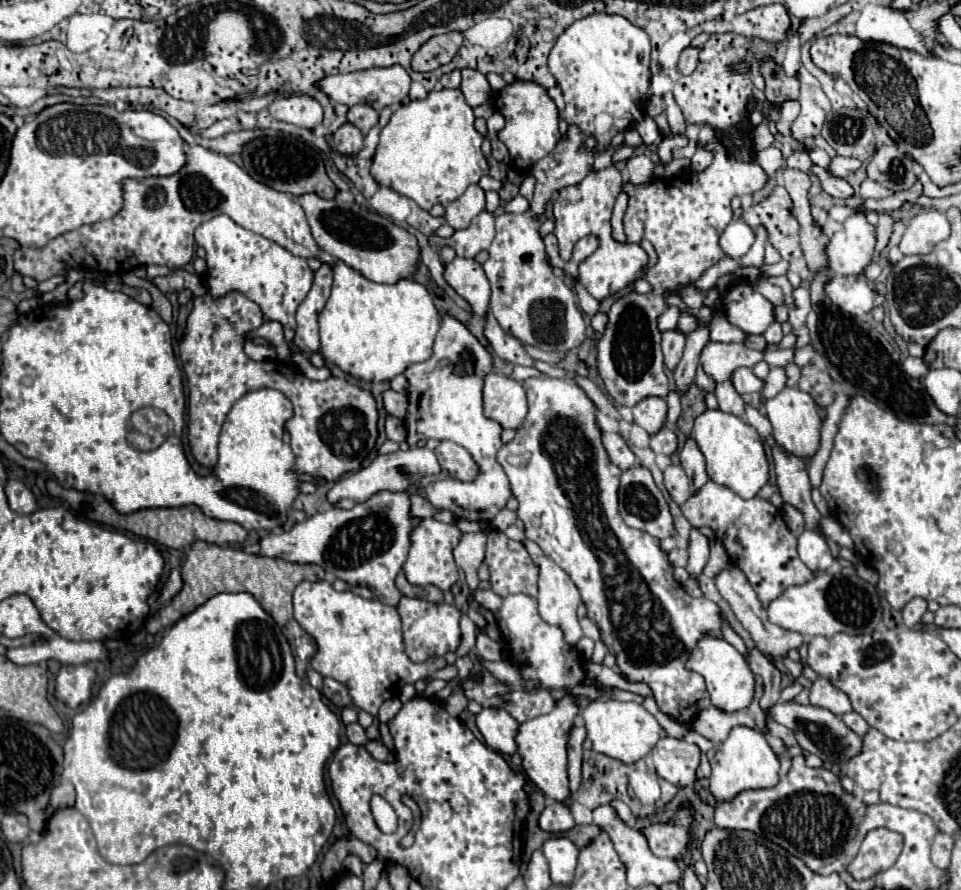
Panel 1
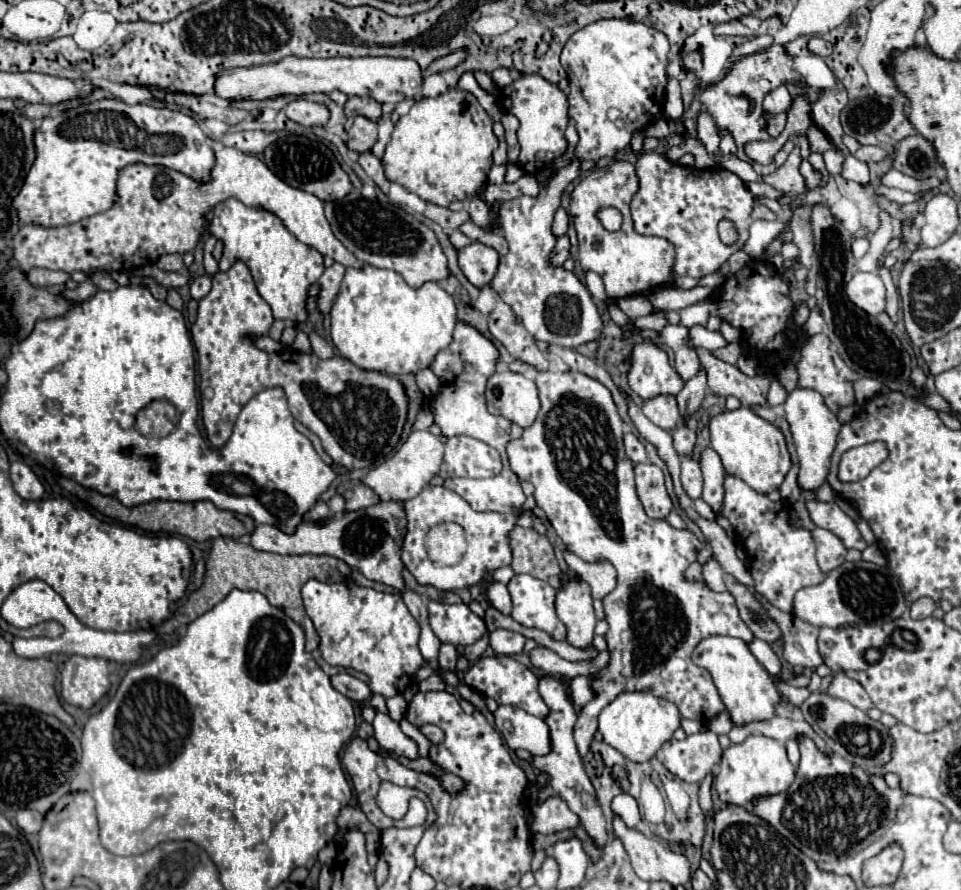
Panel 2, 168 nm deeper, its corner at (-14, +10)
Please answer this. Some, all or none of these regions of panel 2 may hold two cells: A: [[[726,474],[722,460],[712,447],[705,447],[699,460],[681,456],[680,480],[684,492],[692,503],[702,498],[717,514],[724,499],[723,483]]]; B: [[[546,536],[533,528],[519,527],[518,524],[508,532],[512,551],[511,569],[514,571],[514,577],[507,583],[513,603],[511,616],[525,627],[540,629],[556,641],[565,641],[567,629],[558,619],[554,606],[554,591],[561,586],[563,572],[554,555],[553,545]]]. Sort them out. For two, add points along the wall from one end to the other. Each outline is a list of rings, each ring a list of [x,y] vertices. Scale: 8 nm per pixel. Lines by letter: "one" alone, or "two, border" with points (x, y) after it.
A: two, border (699, 460), (698, 463), (702, 473), (701, 497)
B: two, border (514, 574), (530, 574), (545, 580), (554, 590)

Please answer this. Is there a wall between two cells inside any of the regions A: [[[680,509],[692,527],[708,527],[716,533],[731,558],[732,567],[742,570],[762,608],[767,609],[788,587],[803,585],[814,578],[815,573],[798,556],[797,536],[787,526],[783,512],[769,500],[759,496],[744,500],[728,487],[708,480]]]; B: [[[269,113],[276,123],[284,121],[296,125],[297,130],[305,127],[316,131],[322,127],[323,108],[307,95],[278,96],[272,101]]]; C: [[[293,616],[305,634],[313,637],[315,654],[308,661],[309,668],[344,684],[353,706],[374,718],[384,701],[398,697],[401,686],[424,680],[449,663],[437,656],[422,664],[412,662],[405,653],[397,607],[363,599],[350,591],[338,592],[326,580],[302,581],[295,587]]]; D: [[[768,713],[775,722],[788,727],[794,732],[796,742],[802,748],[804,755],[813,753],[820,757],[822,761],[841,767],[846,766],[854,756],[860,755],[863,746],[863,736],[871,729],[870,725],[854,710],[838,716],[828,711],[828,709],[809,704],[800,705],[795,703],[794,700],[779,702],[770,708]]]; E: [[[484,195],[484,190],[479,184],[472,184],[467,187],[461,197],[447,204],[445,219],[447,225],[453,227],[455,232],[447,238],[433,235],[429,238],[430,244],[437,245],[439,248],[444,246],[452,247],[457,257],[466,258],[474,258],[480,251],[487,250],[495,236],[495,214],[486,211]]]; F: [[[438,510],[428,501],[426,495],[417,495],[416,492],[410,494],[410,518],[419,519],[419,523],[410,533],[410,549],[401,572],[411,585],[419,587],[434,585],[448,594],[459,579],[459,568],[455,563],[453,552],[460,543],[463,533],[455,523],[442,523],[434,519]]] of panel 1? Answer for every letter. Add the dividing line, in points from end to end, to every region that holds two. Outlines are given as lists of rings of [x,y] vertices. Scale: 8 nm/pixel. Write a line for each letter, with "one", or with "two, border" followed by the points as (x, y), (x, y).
A: one
B: one
C: one
D: two, border (841, 716), (841, 720), (847, 726), (862, 736)
E: two, border (484, 210), (465, 228), (455, 230)
F: one

